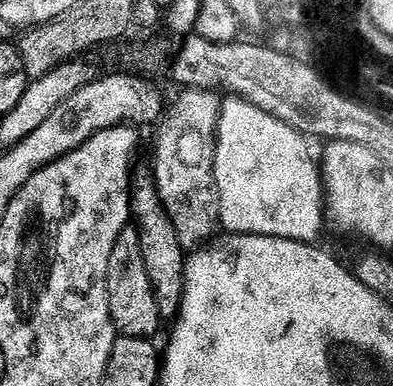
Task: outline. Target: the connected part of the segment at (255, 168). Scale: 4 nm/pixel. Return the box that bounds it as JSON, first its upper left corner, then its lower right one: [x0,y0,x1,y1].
[216,98,326,241]

